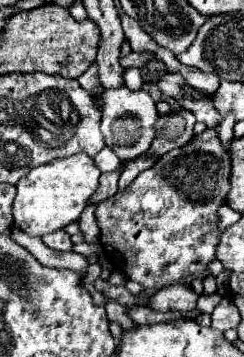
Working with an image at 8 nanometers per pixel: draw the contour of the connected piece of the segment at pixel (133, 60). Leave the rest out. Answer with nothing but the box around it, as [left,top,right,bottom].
[119,51,154,69]

